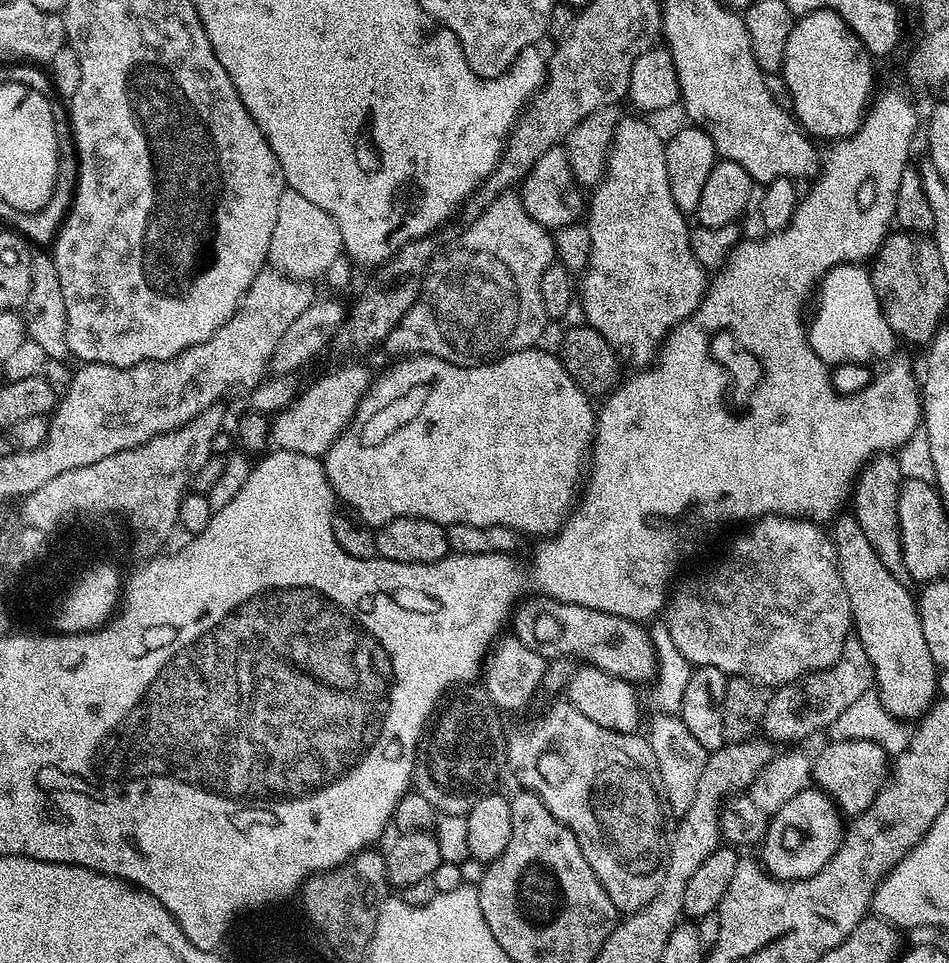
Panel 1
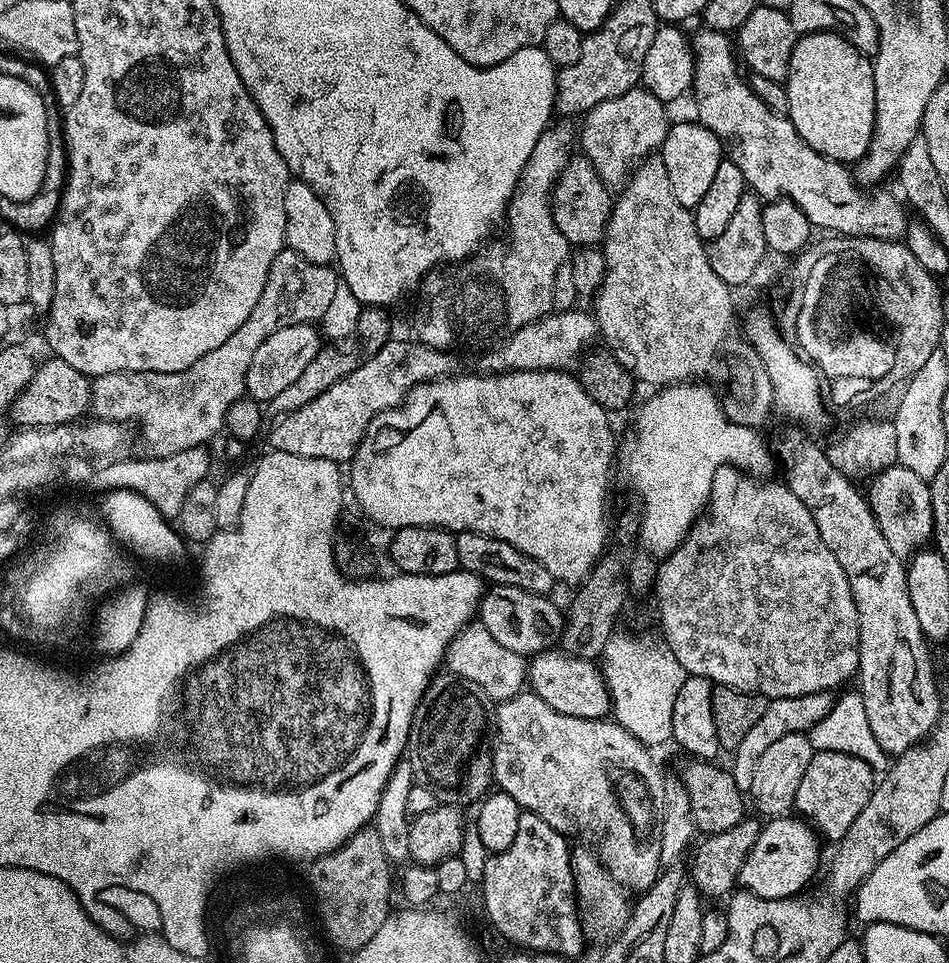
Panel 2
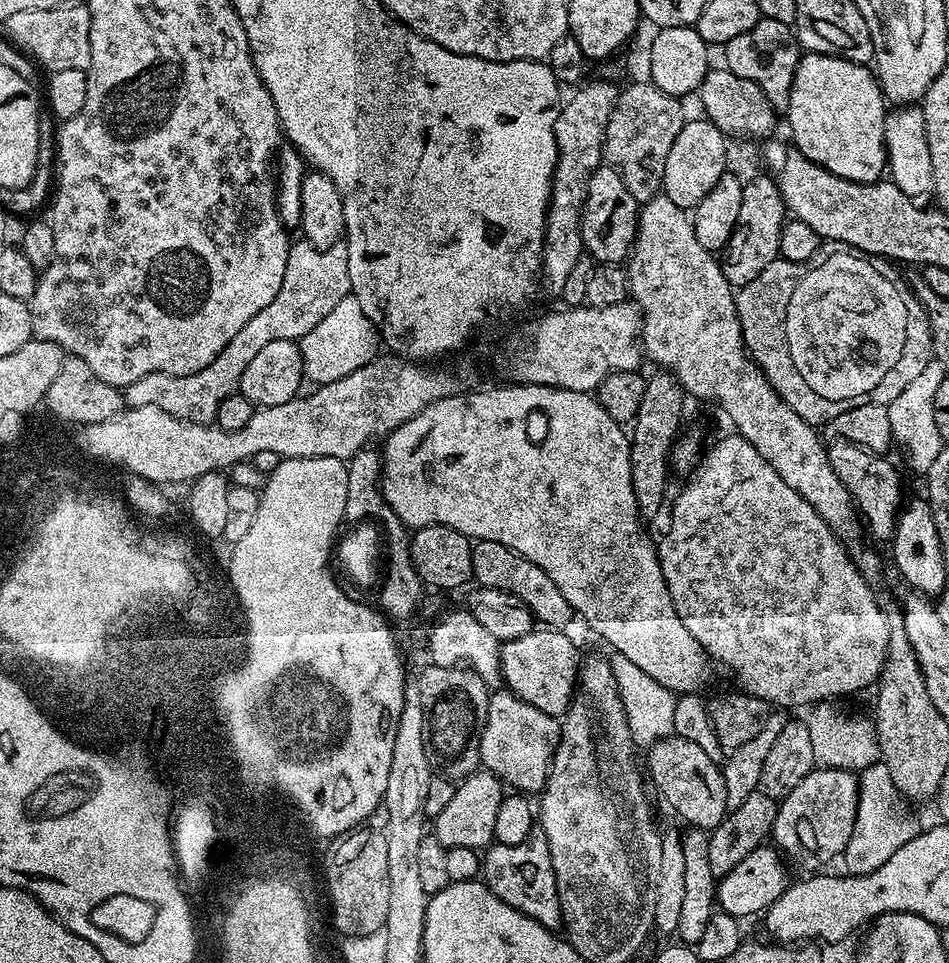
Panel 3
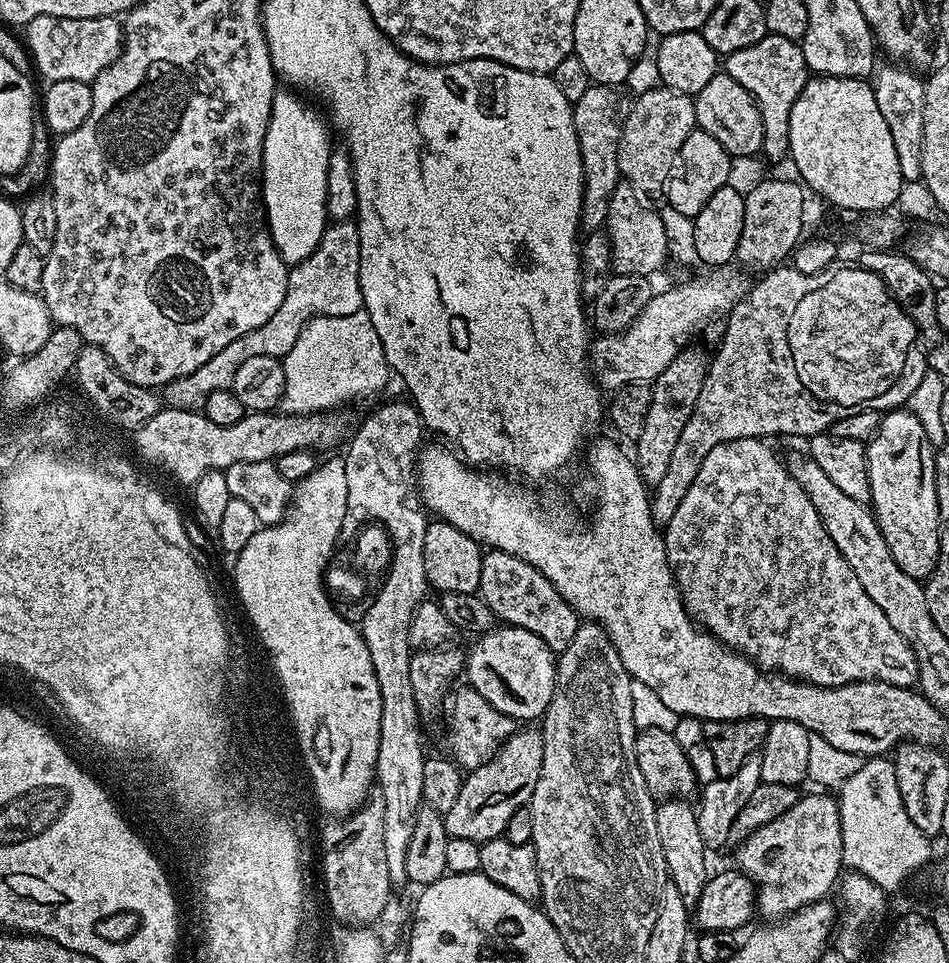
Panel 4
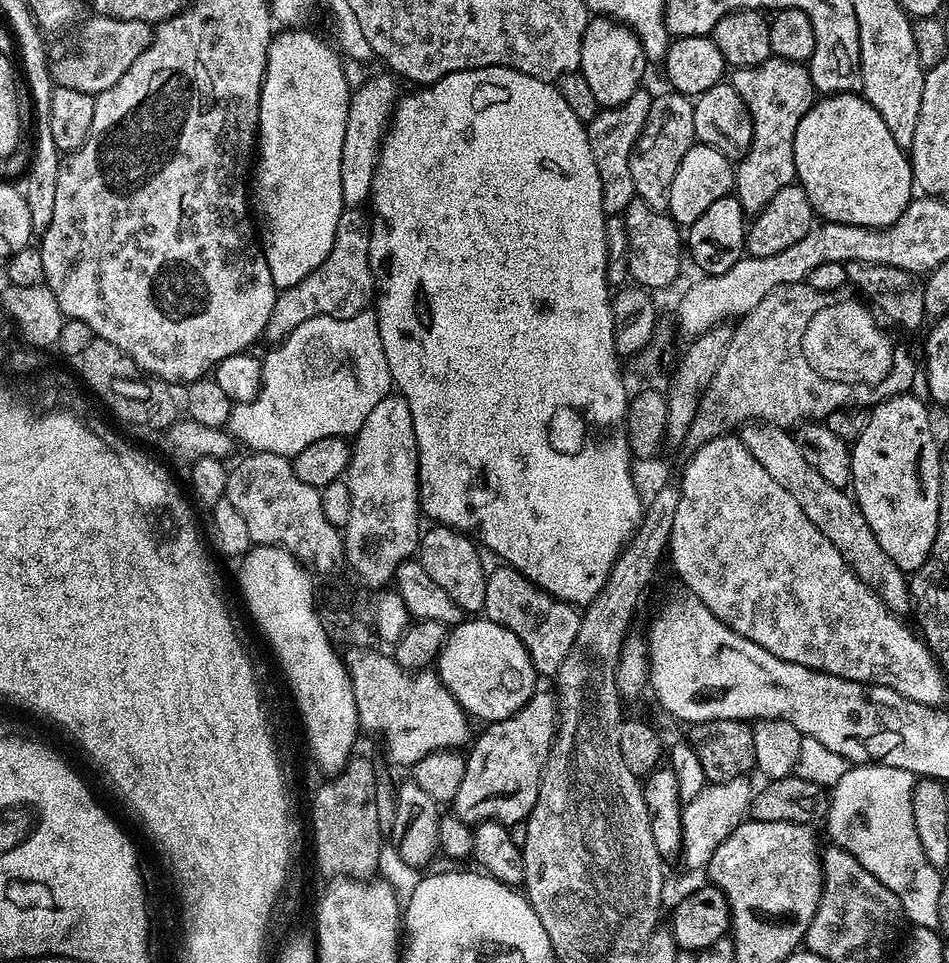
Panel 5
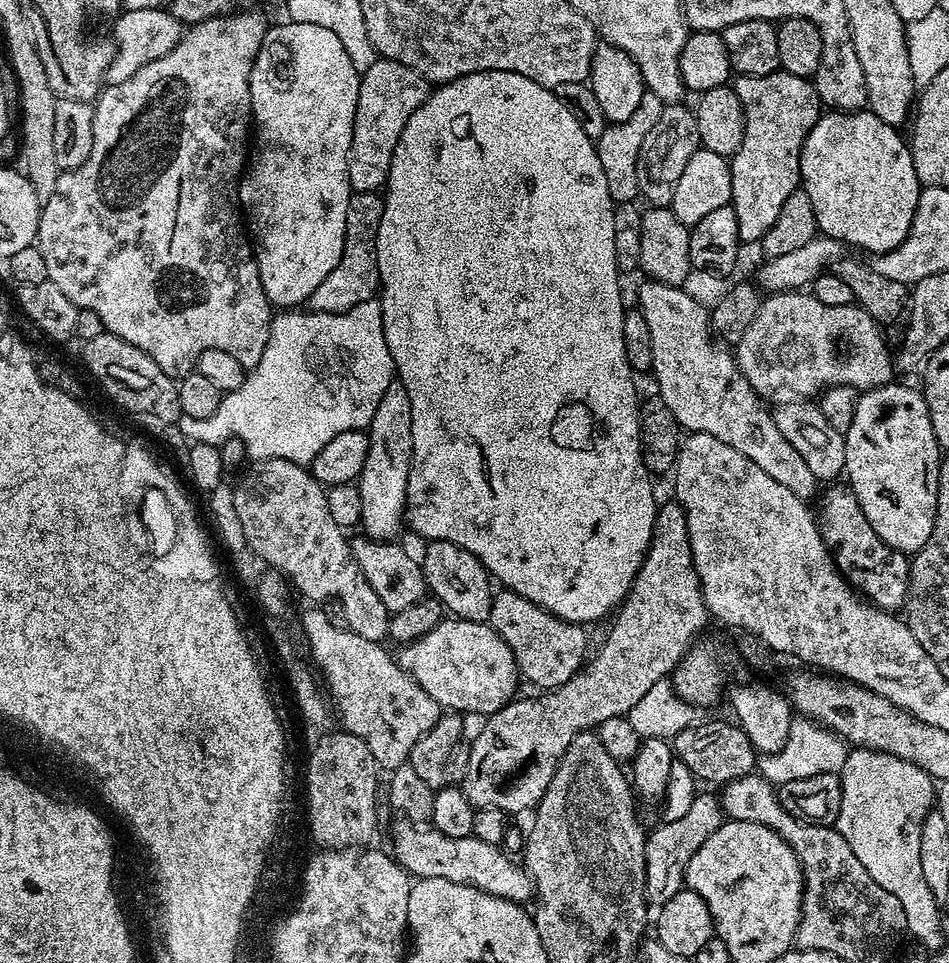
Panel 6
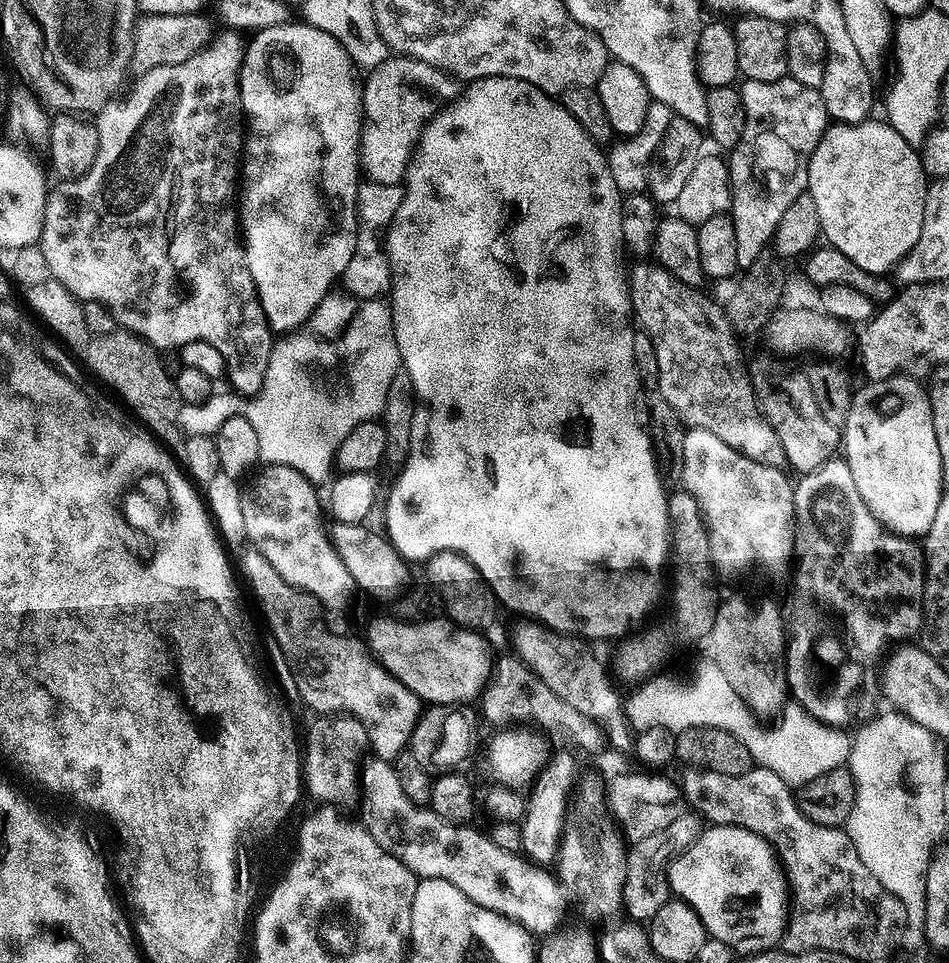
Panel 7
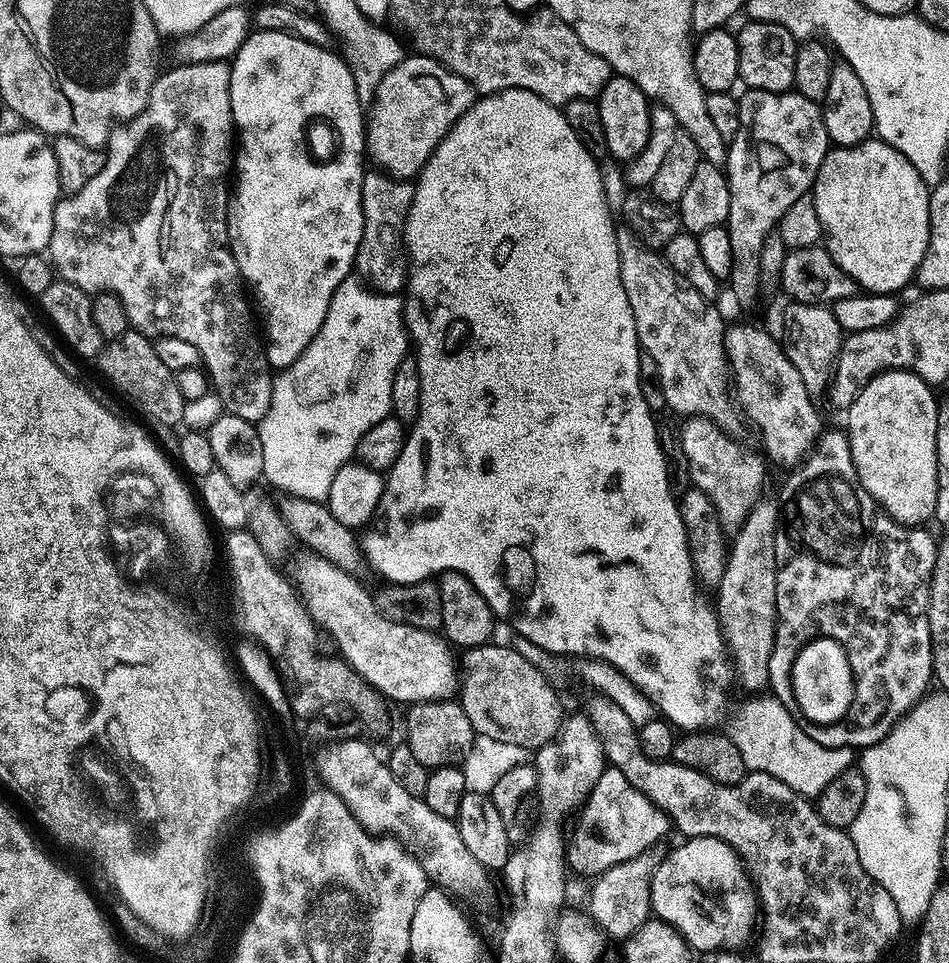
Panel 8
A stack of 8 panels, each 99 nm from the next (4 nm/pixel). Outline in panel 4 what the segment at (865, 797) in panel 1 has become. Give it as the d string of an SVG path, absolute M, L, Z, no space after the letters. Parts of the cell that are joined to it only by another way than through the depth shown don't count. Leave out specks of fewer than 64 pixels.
M812 790L809 796L801 795L778 818L766 822L754 834L750 834L735 849L735 867L749 876L756 886L756 912L764 918L779 918L797 912L802 906L813 904L829 895L828 891L837 887L842 875L844 851L842 850L842 822L840 821L840 805L835 795L824 790Z

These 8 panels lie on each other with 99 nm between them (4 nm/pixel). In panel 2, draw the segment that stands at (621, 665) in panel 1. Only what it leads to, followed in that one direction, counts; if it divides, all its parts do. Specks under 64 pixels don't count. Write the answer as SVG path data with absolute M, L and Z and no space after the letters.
M491 585L480 597L478 623L490 630L490 635L506 650L514 650L519 656L531 658L539 653L555 649L564 632L565 613L547 595L527 592L518 586Z

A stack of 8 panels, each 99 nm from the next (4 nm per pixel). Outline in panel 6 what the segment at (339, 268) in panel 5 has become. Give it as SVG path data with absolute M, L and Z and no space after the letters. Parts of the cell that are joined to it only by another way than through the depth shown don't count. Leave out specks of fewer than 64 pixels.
M379 191L353 192L350 206L346 206L346 238L342 258L330 274L326 274L322 286L310 294L306 302L313 312L345 312L362 302L373 299L380 287L378 262L376 261L376 235L382 218L384 201Z

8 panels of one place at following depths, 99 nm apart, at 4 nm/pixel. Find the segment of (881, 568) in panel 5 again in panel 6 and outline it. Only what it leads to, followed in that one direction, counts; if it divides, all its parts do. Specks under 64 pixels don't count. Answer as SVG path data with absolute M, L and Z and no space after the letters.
M651 278L643 282L638 308L644 313L646 326L650 326L651 375L656 376L659 400L670 406L670 414L674 414L681 429L705 432L718 438L718 442L726 442L726 446L734 446L738 454L746 454L754 466L766 470L790 494L811 501L811 496L817 495L816 476L810 474L802 454L782 438L772 412L764 409L767 407L740 373L737 357L723 343L714 342L709 309L704 309L683 287L660 284Z

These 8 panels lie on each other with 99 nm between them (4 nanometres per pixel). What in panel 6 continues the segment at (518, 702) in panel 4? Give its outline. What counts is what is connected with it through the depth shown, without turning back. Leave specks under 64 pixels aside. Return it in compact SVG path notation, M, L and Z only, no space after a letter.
M444 618L430 630L430 634L418 638L413 644L403 645L399 651L400 667L411 672L418 686L422 686L422 690L426 690L444 710L461 714L477 712L480 718L487 718L512 703L517 695L516 683L522 680L510 646L506 646L487 622L479 624Z

